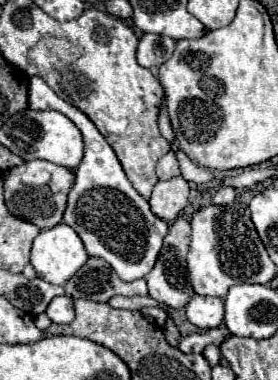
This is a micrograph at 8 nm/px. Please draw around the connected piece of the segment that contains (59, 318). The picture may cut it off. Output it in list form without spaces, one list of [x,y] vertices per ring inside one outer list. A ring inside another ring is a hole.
[[[66,295],[54,297],[52,303],[46,309],[46,315],[54,323],[72,323],[74,321],[74,301],[70,297],[66,297]]]

